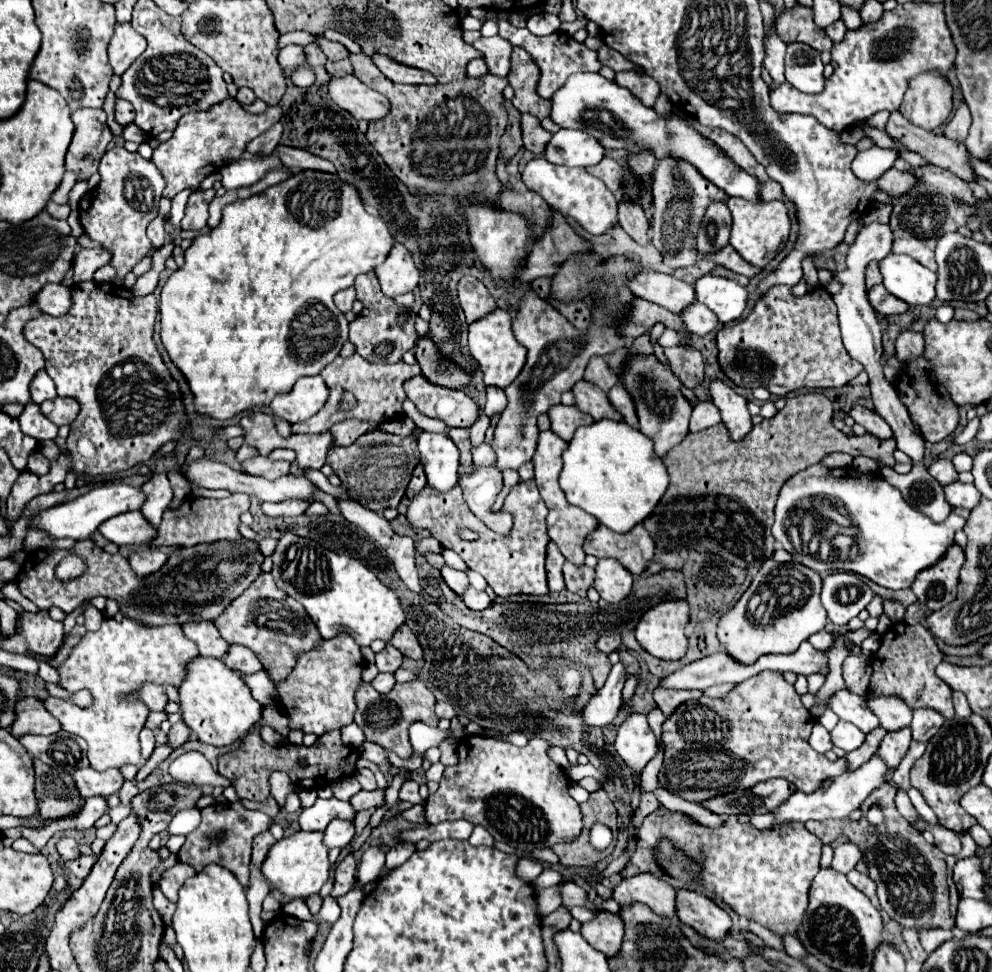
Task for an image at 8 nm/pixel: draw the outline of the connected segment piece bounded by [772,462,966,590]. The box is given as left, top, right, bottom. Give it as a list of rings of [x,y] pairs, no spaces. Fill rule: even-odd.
[[[822,462],[808,466],[806,470],[800,470],[796,476],[790,476],[784,486],[778,492],[778,502],[774,508],[774,526],[772,526],[772,536],[780,542],[784,550],[788,550],[796,562],[816,570],[818,574],[830,572],[830,570],[846,570],[846,572],[856,572],[872,582],[890,588],[890,590],[900,590],[900,588],[910,588],[912,580],[922,568],[932,566],[940,556],[946,552],[946,548],[954,542],[954,532],[964,528],[966,520],[952,512],[944,522],[936,524],[928,520],[922,512],[916,512],[898,488],[890,486],[884,478],[872,476],[872,474],[860,474],[854,468],[838,468],[832,470],[824,466]],[[814,496],[828,496],[834,500],[840,500],[844,508],[848,510],[852,518],[852,526],[858,528],[856,534],[856,546],[858,546],[858,556],[854,560],[818,560],[814,556],[804,556],[800,554],[792,544],[790,538],[786,538],[786,526],[784,520],[788,516],[788,510],[794,508],[798,500],[804,498],[814,498]]]

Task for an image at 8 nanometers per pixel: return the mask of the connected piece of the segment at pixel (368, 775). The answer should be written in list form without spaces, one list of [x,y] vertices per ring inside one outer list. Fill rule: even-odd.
[[[366,768],[366,770],[358,770],[354,776],[356,776],[356,780],[360,782],[360,786],[362,786],[364,790],[376,790],[376,788],[378,788],[372,770],[368,770],[368,768]]]

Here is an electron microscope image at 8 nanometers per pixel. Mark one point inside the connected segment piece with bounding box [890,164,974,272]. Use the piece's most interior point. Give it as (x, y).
(917, 222)

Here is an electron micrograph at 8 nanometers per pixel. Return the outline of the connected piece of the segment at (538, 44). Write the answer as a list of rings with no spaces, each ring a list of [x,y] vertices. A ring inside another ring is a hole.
[[[502,20],[498,34],[504,36],[514,46],[524,48],[530,56],[534,56],[536,64],[542,70],[538,92],[544,98],[552,98],[554,92],[558,92],[564,86],[564,82],[568,80],[568,76],[572,76],[576,72],[598,72],[600,70],[600,62],[596,58],[596,52],[594,50],[588,50],[584,44],[576,42],[572,36],[568,36],[564,32],[554,32],[554,34],[548,34],[548,36],[536,36],[536,34],[528,32],[528,28],[522,28],[520,30],[520,28],[514,28],[510,22],[504,22]]]

